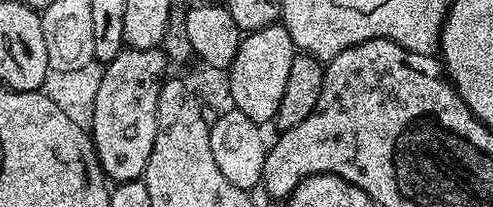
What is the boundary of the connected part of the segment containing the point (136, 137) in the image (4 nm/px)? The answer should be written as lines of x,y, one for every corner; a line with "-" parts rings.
123,47
122,52
105,65
95,96
92,139
98,165
111,181
132,181
145,173
156,142
156,106
168,76
166,64
168,56
161,47
148,50

